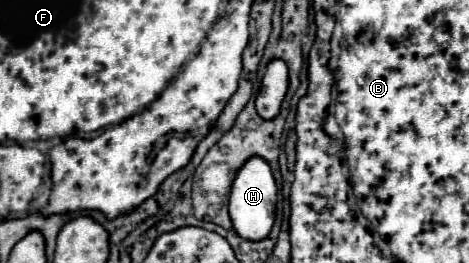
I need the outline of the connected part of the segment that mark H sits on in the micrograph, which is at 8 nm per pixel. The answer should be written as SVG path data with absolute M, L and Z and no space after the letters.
M249 158L249 162L245 162L245 166L241 166L241 170L237 172L229 198L229 216L233 220L235 232L251 242L267 238L273 226L275 202L277 202L277 186L269 164L263 158Z

